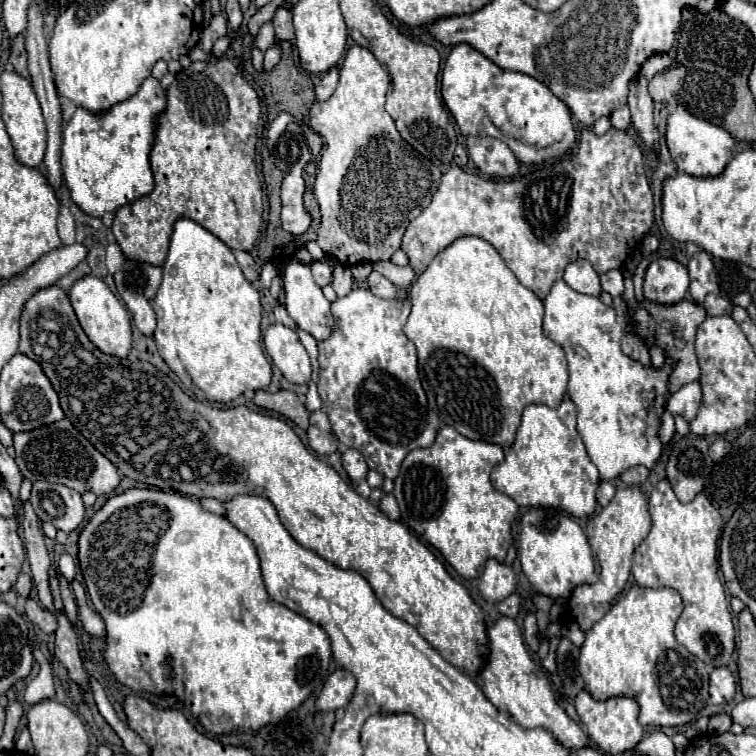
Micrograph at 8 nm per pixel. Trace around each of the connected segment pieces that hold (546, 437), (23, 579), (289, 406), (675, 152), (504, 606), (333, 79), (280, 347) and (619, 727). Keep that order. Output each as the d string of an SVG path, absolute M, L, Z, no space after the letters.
M564 397L560 407L550 409L546 405L528 405L522 413L522 421L516 431L516 439L512 445L504 447L504 461L492 469L490 481L492 487L510 499L514 499L520 507L554 507L562 509L574 517L590 517L596 509L596 487L600 485L600 473L596 465L590 461L584 441L576 429L576 405L570 397Z
M20 573L18 575L18 581L16 581L16 591L22 595L22 597L28 597L30 595L30 589L32 589L32 577L28 573Z
M256 391L254 399L252 399L258 407L276 411L284 417L288 417L290 421L294 421L298 427L308 429L308 411L306 407L300 403L300 399L296 397L294 391L276 391L276 393L268 393L268 391Z
M678 105L668 115L666 143L670 149L670 157L674 159L678 171L684 171L684 173L696 175L696 177L720 175L720 171L724 171L728 159L732 159L732 155L734 155L734 139L726 129L716 127L704 119L698 119L682 105Z
M512 593L510 597L506 597L504 601L498 603L498 611L506 617L516 617L518 609L520 609L520 597L516 593Z
M334 67L334 69L330 69L324 77L320 77L320 81L316 83L316 87L314 87L314 91L316 91L316 101L326 101L332 93L334 93L334 89L336 89L336 85L338 85L338 69Z
M274 323L264 333L264 347L272 357L274 365L282 371L282 375L290 383L304 385L310 381L310 375L312 375L310 357L304 345L300 343L296 331L280 323Z
M580 691L580 695L576 697L576 711L584 723L590 741L606 755L616 755L636 747L636 743L644 735L644 727L638 721L640 705L632 697L610 697L606 701L596 701L588 695L588 691Z

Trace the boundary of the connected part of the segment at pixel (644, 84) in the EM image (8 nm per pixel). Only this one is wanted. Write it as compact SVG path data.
M638 73L630 83L628 107L632 111L632 125L646 147L658 151L658 129L652 121L652 97L648 93L648 79L644 73Z

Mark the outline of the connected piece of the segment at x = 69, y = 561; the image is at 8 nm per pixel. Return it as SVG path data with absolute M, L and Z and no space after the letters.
M64 553L62 557L60 557L60 561L58 561L58 569L60 569L60 573L66 577L66 581L68 583L72 583L74 581L74 577L76 577L76 561L68 555L68 553Z

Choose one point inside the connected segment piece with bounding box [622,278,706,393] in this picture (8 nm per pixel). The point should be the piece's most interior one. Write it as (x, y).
(672, 327)

